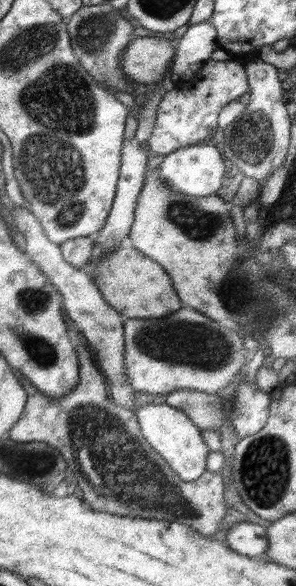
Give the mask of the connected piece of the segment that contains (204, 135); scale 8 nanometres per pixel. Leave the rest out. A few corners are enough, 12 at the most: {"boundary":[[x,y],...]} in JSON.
{"boundary":[[209,59],[197,86],[157,107],[147,144],[157,156],[207,143],[219,112],[249,90],[237,60]]}

